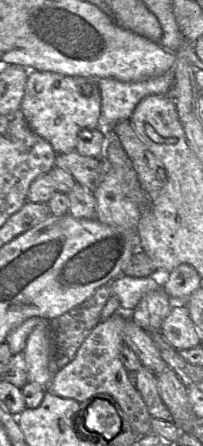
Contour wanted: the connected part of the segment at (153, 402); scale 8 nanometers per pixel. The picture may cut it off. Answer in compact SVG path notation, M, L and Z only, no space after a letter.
M144 366L140 367L136 373L130 374L131 380L143 398L151 417L162 421L172 421L171 414L160 397L157 376Z

